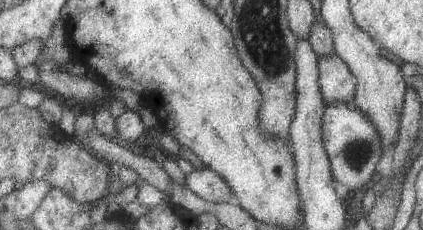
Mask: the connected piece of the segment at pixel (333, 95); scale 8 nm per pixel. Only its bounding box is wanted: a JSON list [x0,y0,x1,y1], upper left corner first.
[318,54,356,107]

